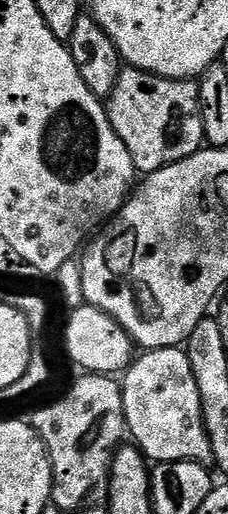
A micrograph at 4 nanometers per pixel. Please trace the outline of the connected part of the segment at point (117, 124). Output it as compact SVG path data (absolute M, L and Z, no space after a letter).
M124 67L118 75L114 91L106 98L106 108L118 139L126 143L126 151L130 151L130 159L134 159L141 174L147 175L178 163L197 153L205 144L204 124L200 114L200 87L195 80L159 77L153 73L144 73L141 69Z

